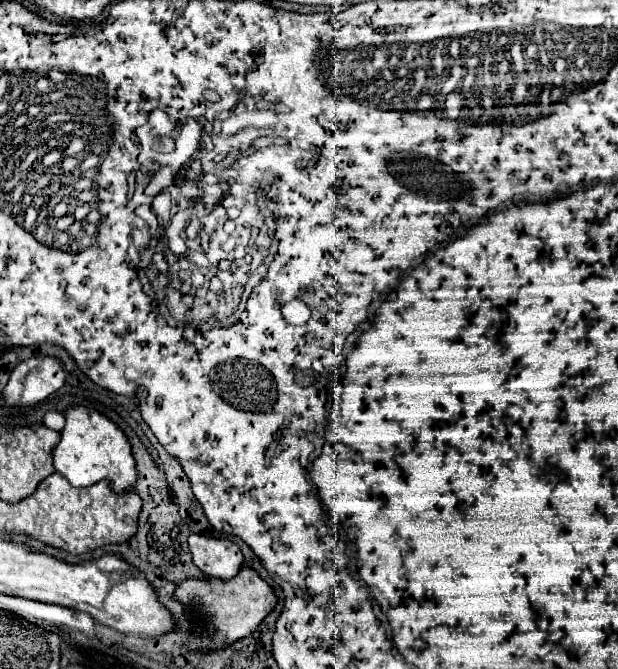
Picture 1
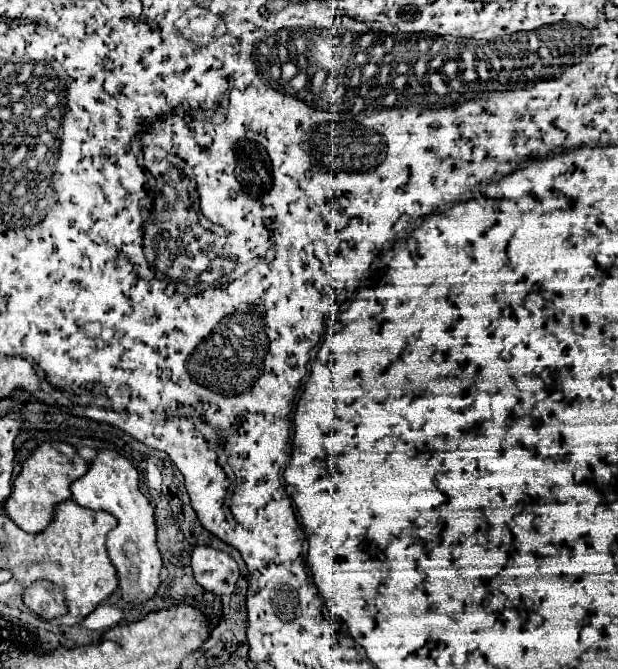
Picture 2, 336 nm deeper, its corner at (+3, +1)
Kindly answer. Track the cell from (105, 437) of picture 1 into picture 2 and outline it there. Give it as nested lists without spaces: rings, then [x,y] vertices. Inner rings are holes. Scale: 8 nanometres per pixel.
[[[99,451],[95,463],[89,465],[89,473],[71,485],[73,499],[87,509],[103,509],[117,517],[117,527],[107,535],[107,555],[117,569],[119,593],[127,607],[141,607],[155,597],[161,579],[159,571],[163,567],[157,549],[157,527],[153,517],[153,507],[149,499],[139,491],[137,469],[115,451]]]

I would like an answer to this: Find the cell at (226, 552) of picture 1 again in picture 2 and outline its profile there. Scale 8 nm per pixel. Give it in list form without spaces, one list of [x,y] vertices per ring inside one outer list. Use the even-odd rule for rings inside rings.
[[[195,547],[191,553],[191,569],[195,581],[213,595],[231,595],[235,589],[235,581],[239,577],[237,563],[231,555],[211,549],[211,547]]]

